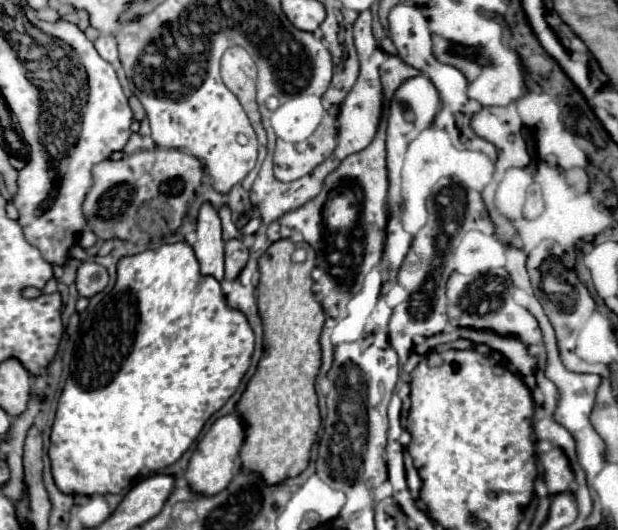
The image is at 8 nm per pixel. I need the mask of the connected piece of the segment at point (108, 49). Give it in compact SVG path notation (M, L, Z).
M99 36L95 40L95 48L105 60L117 62L117 42L115 42L113 36Z

